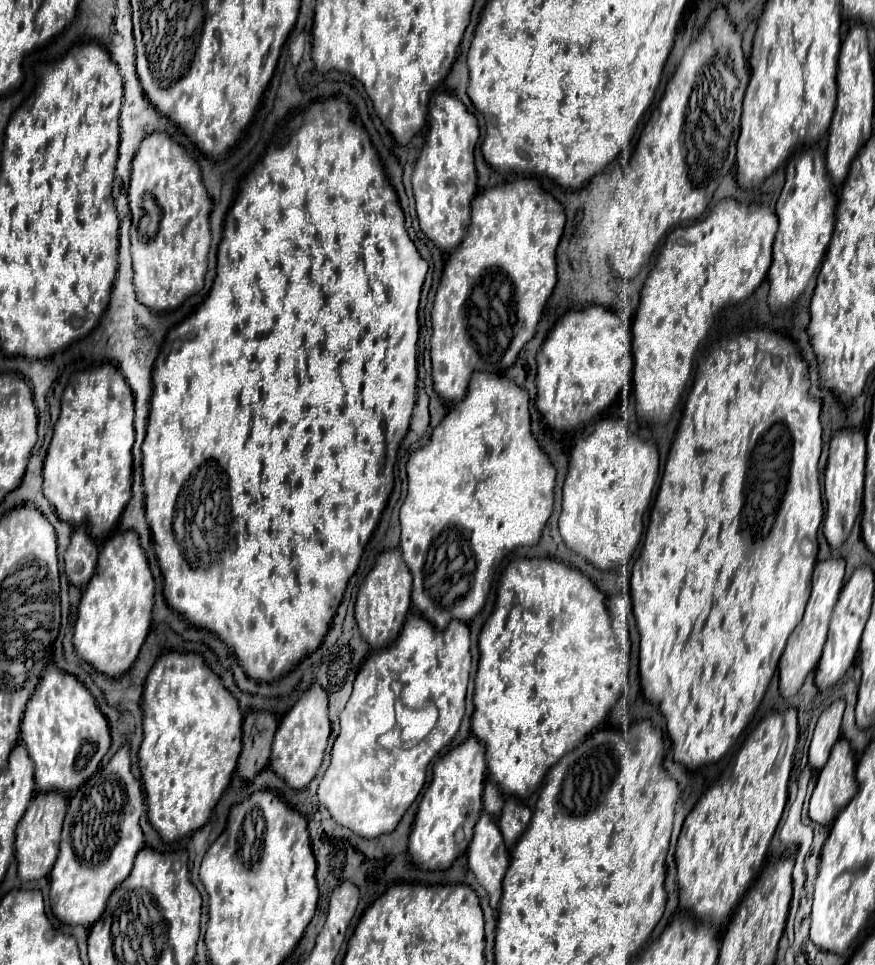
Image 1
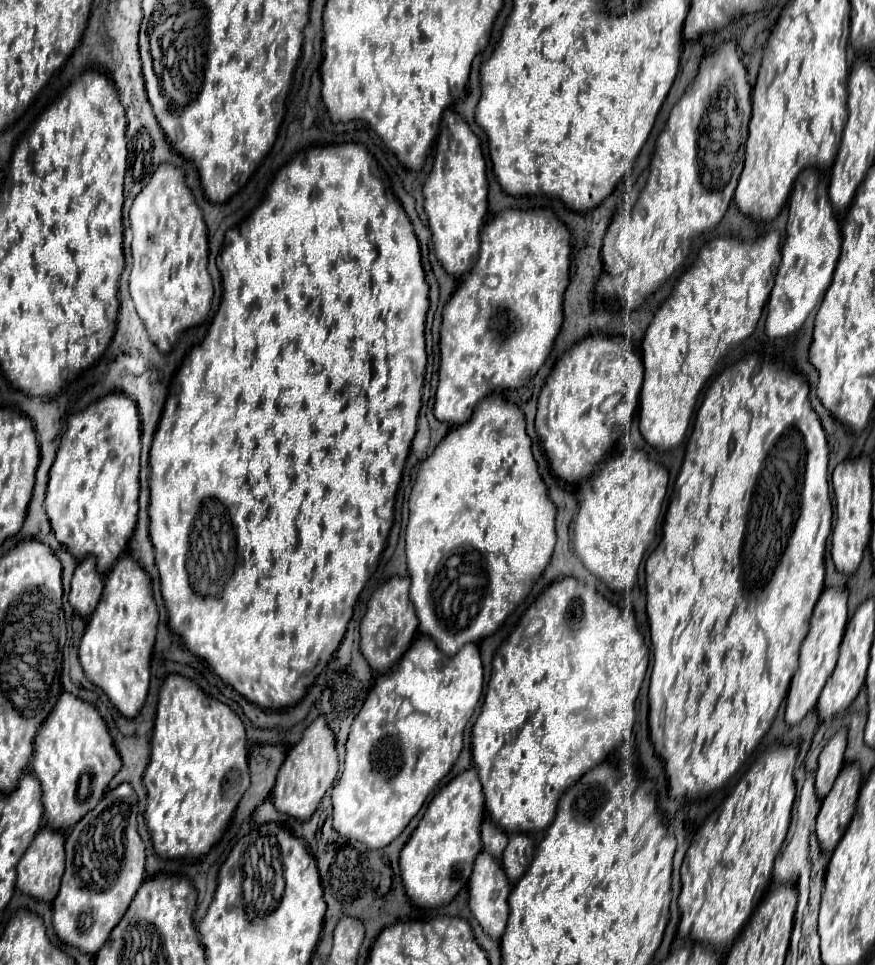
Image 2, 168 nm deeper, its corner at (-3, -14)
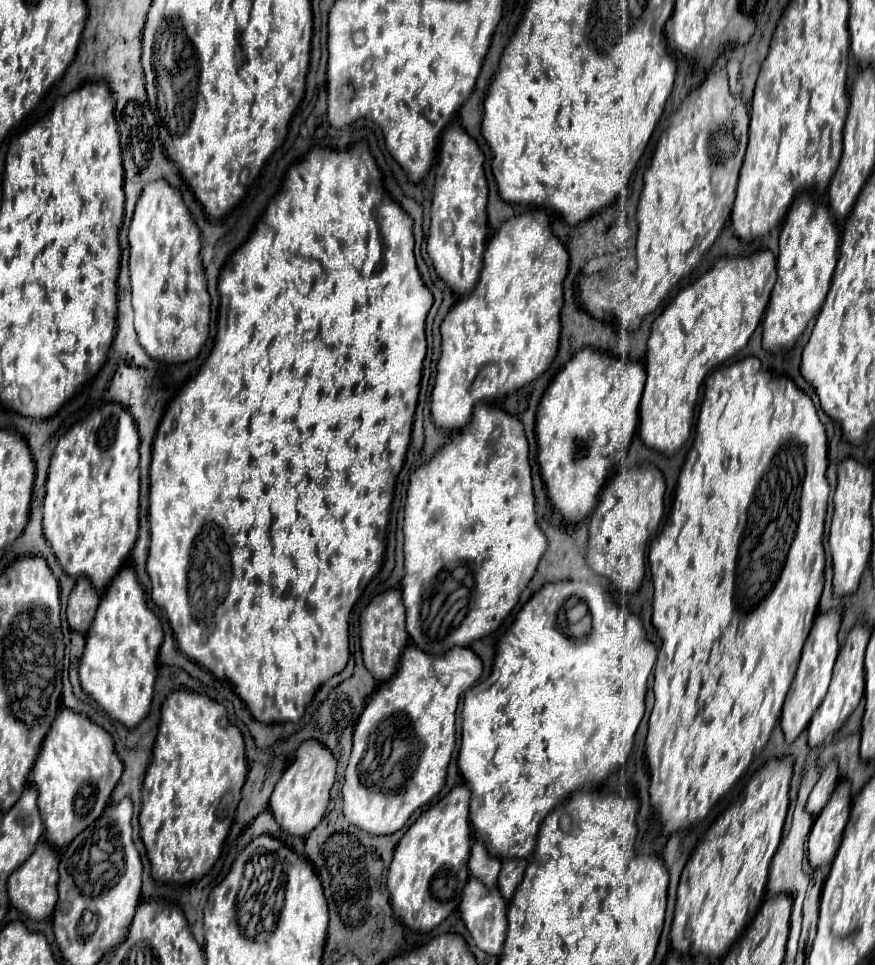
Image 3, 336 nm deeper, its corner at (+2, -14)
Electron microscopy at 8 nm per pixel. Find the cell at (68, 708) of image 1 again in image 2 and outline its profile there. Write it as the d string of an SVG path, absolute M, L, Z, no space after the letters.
M63 692L35 738L31 768L43 788L47 826L51 830L67 832L103 798L111 778L121 768L121 756L117 754L99 712L77 696Z

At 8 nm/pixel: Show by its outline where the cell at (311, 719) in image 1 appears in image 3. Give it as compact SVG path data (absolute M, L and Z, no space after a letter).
M304 740L298 746L292 764L280 776L280 780L276 782L276 788L270 796L268 808L272 810L280 828L294 836L302 836L302 838L308 836L308 832L312 832L312 828L322 820L322 816L326 812L334 776L336 776L336 758L332 758L332 754L328 754L328 748L324 744L320 744L318 740Z

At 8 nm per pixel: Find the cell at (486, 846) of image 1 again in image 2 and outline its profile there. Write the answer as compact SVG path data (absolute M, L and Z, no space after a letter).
M481 852L477 856L473 874L469 878L469 908L471 908L473 916L477 918L477 922L481 924L481 928L485 930L485 934L493 940L501 940L501 936L505 932L507 918L509 918L509 904L507 904L509 892L511 892L511 886L507 882L505 872L501 870L501 864L493 856Z

